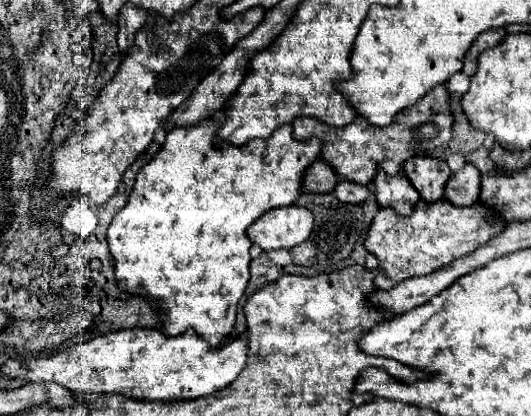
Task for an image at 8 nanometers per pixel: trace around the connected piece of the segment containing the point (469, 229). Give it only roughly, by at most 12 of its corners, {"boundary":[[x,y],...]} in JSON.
{"boundary":[[482,204],[380,208],[364,248],[374,286],[436,272],[506,224]]}

